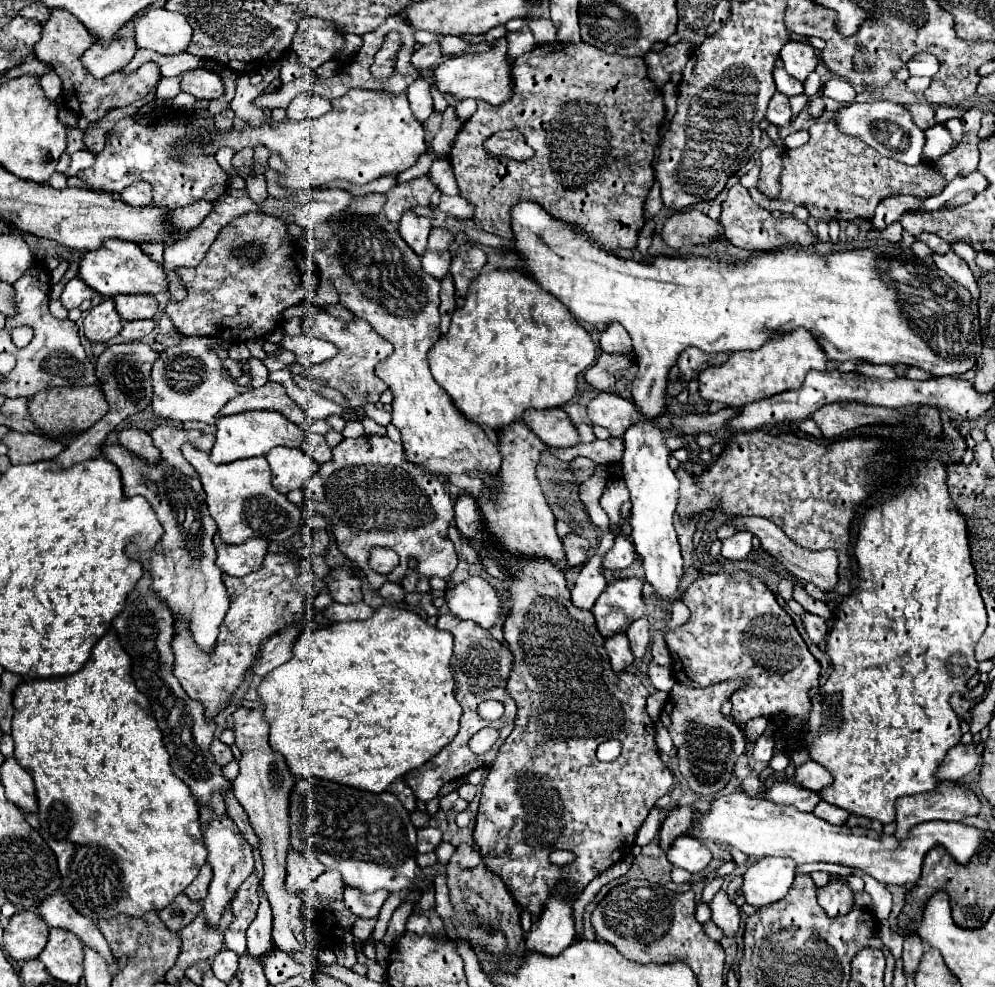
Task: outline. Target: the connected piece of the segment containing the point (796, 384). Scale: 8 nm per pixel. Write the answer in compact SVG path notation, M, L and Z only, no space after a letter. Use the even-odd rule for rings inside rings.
M792 330L790 334L774 334L774 342L766 342L766 346L758 350L738 350L730 354L728 362L722 366L710 366L702 370L698 376L700 396L704 400L718 400L726 406L740 408L754 400L764 400L774 394L796 390L802 386L806 374L810 370L826 370L828 358L818 346L814 334L808 330Z

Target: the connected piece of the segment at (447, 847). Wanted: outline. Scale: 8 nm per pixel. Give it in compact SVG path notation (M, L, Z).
M440 842L440 844L438 844L438 848L436 848L438 862L440 862L440 864L446 864L446 862L452 858L454 850L456 850L456 848L454 848L450 842Z

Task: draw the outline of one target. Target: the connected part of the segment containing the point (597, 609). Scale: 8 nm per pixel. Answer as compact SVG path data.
M640 578L614 580L600 594L592 612L604 638L624 632L630 622L648 614L648 608L642 600L642 584L644 582Z

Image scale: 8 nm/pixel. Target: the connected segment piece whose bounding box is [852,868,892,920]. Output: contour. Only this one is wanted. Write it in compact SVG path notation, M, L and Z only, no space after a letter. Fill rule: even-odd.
M854 868L852 870L856 876L860 876L864 880L864 891L868 892L872 897L872 912L878 920L886 920L892 908L892 894L888 890L888 886L884 882L878 882L876 878L870 878L870 874L866 874L864 870Z

